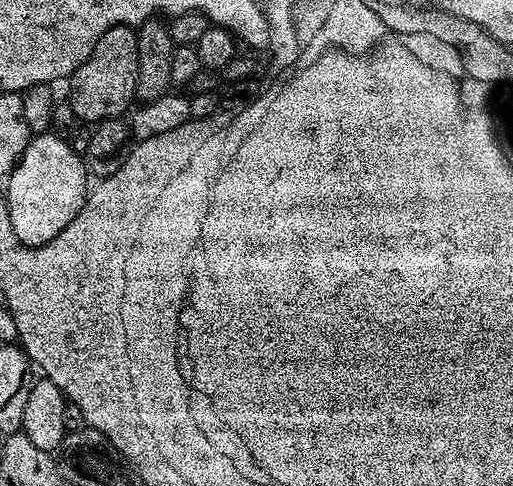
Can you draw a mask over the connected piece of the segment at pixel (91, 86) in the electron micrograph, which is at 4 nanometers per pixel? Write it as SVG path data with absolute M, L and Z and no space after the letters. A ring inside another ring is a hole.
M130 26L112 27L93 46L90 56L73 72L70 79L72 91L69 92L67 103L81 123L95 124L105 122L107 118L119 118L129 109L128 105L136 98L136 77L138 67L135 52L136 30Z

